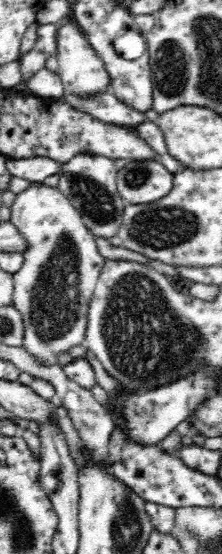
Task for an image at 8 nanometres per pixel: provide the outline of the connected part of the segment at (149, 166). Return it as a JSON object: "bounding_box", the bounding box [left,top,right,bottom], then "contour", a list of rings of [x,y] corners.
{"bounding_box":[117,158,174,204],"contour":[[[158,158],[129,160],[123,169],[117,171],[117,190],[128,204],[152,203],[170,193],[174,176]]]}

